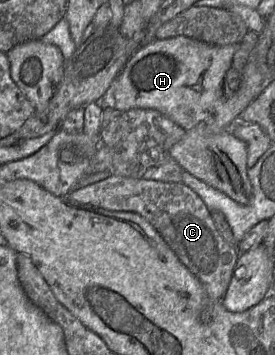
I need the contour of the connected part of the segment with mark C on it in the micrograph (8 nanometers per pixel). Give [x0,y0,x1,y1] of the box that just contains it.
[69,173,240,301]

